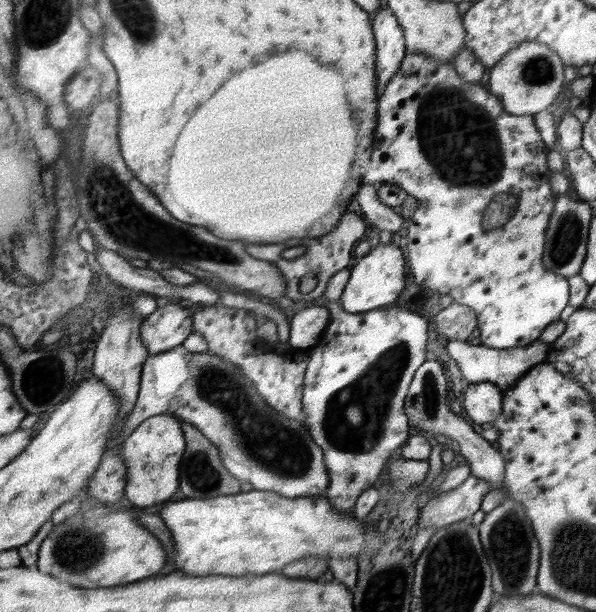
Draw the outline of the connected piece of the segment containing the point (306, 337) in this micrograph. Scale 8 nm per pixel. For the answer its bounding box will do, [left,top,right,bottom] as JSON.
[289,303,330,349]

